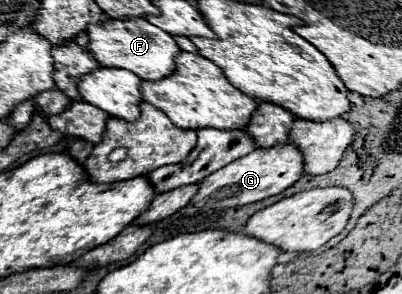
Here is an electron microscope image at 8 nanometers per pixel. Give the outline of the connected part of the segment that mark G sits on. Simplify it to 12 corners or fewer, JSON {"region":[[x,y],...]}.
{"region":[[290,143],[254,149],[200,181],[194,207],[242,207],[304,173]]}

